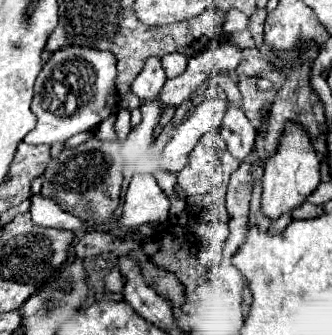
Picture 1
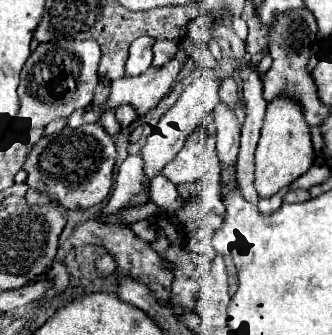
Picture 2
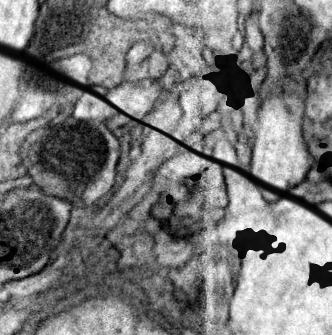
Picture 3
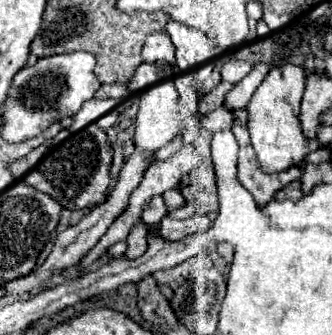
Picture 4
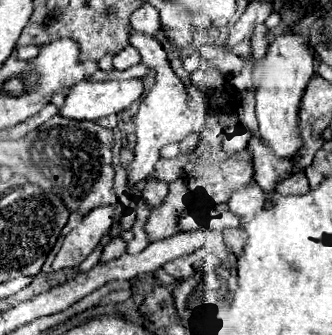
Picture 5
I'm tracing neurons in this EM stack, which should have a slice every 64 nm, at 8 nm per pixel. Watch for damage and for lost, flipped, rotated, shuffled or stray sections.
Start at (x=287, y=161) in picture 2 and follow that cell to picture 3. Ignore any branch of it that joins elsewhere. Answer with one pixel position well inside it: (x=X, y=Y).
(x=280, y=160)

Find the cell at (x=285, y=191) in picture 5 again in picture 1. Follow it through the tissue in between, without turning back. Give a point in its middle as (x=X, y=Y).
(x=307, y=211)

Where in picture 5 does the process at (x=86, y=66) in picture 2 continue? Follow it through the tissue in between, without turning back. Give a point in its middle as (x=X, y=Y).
(x=18, y=90)

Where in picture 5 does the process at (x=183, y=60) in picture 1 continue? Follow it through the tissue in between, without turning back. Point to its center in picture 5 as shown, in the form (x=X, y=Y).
(x=128, y=57)

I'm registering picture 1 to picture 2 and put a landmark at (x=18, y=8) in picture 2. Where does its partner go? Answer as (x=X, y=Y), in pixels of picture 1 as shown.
(x=28, y=23)

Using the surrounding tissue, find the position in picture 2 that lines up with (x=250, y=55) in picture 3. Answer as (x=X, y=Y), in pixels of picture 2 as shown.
(x=254, y=46)

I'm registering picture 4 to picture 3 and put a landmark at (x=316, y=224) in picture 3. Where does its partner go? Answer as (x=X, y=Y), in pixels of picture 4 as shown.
(x=307, y=230)

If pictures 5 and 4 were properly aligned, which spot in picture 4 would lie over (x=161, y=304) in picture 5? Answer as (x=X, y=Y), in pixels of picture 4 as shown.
(x=152, y=311)

